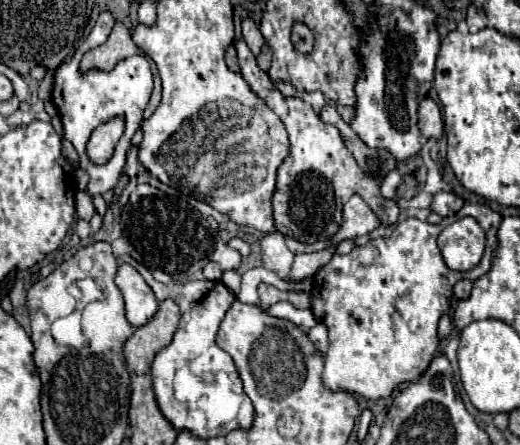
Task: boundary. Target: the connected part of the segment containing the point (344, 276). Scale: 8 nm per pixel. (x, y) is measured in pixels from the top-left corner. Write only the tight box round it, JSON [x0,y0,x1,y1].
[310,204,502,400]

